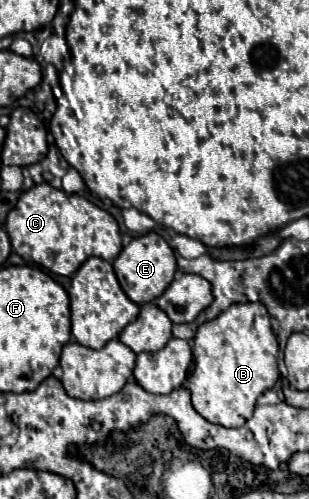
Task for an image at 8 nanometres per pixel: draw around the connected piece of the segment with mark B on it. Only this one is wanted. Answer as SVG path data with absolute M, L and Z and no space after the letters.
M244 303L244 305L230 305L224 313L220 313L214 321L208 321L204 325L200 325L196 337L194 337L194 367L192 367L192 373L188 375L188 389L192 393L192 405L194 409L210 423L218 423L222 427L242 427L250 417L252 417L252 411L254 411L254 405L256 405L256 399L266 391L266 389L272 389L274 383L278 381L278 341L276 341L276 335L270 327L270 315L266 311L266 307L262 303Z

